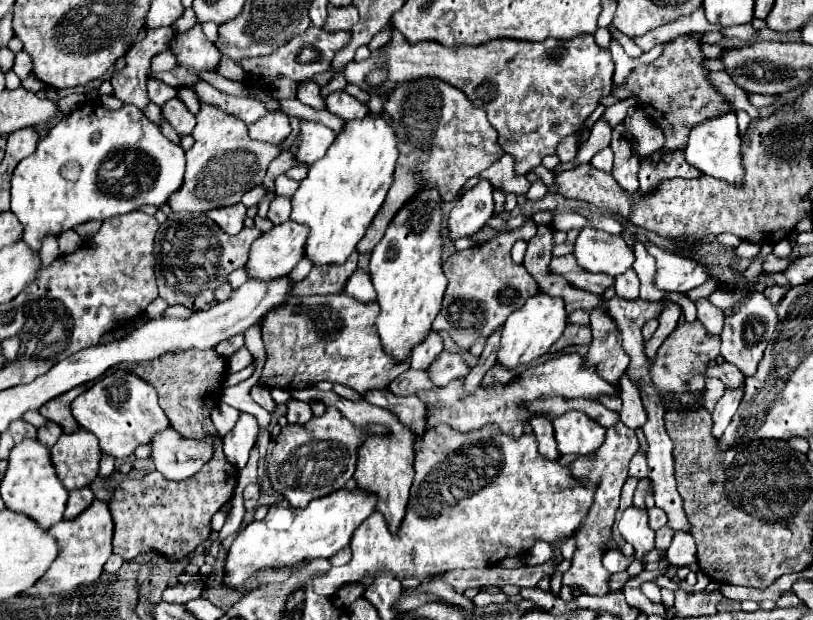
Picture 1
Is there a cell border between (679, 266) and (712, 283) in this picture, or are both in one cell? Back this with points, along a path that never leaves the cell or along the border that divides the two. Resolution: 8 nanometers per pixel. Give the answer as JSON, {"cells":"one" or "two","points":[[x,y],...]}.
{"cells":"two","points":[[686,294],[706,283],[710,277],[713,277]]}

